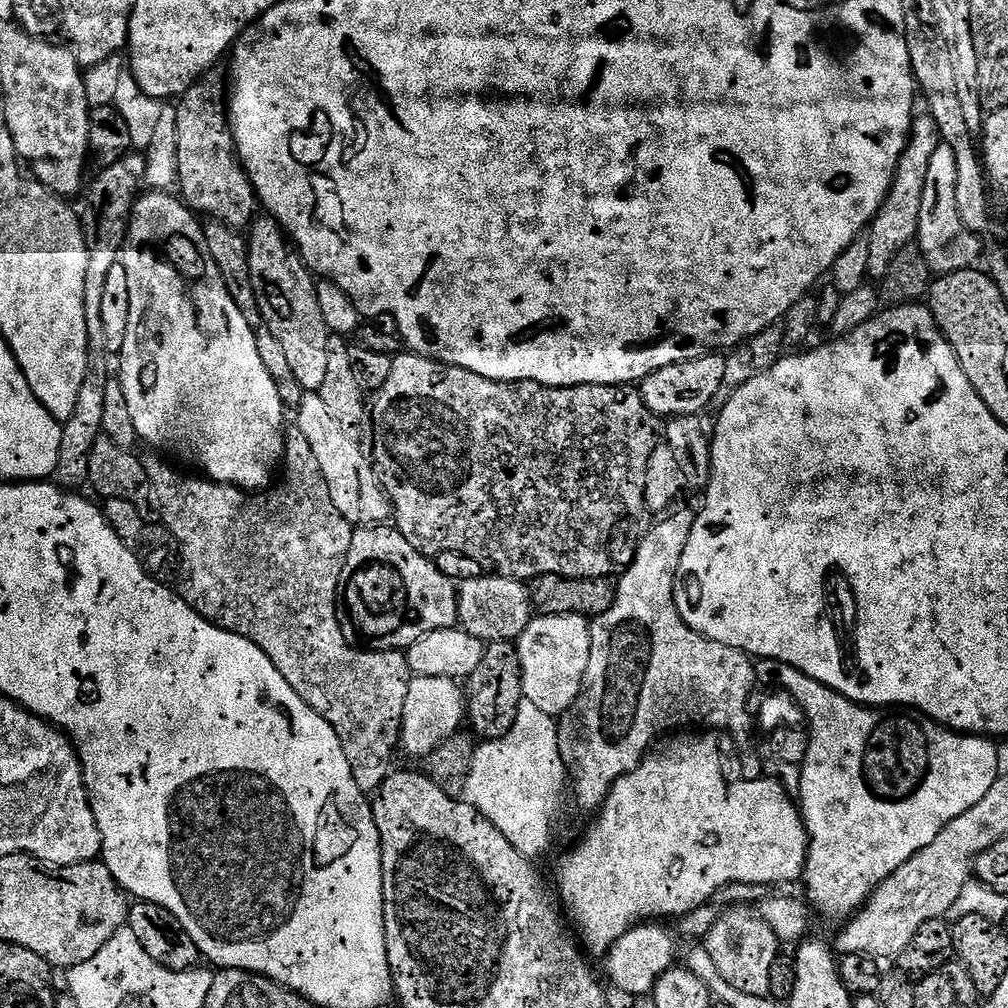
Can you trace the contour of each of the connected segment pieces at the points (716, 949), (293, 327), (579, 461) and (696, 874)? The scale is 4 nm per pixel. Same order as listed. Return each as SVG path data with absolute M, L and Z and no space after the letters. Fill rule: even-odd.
M732 908L729 912L721 911L714 926L706 937L706 947L718 974L738 990L755 996L768 996L770 993L770 966L776 956L781 955L782 942L774 930L755 911L747 912L744 908Z
M264 214L253 220L246 239L252 289L258 298L261 321L270 334L282 342L282 351L290 361L290 371L294 378L298 378L305 393L319 393L320 387L326 382L326 369L334 359L334 352L328 349L330 333L322 318L322 306L318 306L314 273L275 218Z
M408 350L403 354L397 355L390 366L390 378L382 390L378 390L370 400L370 420L372 416L372 450L370 448L370 459L373 470L376 472L377 482L388 493L394 509L395 527L418 550L422 555L434 558L443 552L457 552L466 554L466 558L474 558L489 573L497 576L509 576L515 580L531 582L538 576L546 574L558 574L559 576L569 576L577 580L578 578L602 578L603 576L619 577L620 571L631 569L636 551L643 545L645 536L649 535L653 517L650 515L644 497L644 487L646 486L646 466L650 462L650 454L654 454L657 444L662 440L662 420L661 417L654 415L642 402L642 394L639 387L631 384L579 384L569 388L555 388L539 384L533 380L491 380L482 374L474 374L474 370L459 368L453 364L444 364L440 360L431 360L428 356L418 356L415 352Z
M708 730L696 734L700 736L688 735L692 734L676 734L668 738L673 740L665 739L655 751L641 760L633 772L627 772L625 776L618 778L618 782L614 782L610 794L605 798L604 805L595 813L596 821L585 830L584 837L573 846L572 852L566 853L560 860L560 869L556 872L556 880L560 883L558 900L583 951L589 957L607 957L608 951L612 949L614 942L618 942L618 938L622 938L622 934L645 922L660 918L656 916L683 918L695 908L705 907L711 901L708 899L715 892L722 891L727 884L788 884L791 880L799 881L804 875L804 866L808 862L808 831L800 809L794 803L788 789L775 778L743 778L744 780L738 781L737 784L728 785L728 776L724 773L724 760L720 757L720 740L716 737L719 735Z

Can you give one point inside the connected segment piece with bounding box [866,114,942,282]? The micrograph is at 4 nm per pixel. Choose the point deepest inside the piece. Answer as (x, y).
(897, 224)

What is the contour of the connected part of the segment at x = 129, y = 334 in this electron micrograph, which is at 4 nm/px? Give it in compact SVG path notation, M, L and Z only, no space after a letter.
M145 191L136 201L132 211L128 241L124 243L122 253L122 263L126 270L126 282L130 282L130 323L126 325L126 342L122 342L122 350L118 354L118 360L120 360L118 379L122 386L122 394L126 394L126 402L130 405L130 415L134 418L137 437L141 441L145 440L146 443L153 444L156 448L169 448L170 451L177 452L188 460L197 460L201 468L199 471L207 479L217 480L220 484L233 484L235 488L245 490L267 489L273 483L284 458L286 405L284 399L278 394L278 386L274 386L274 378L270 378L270 370L266 370L265 364L262 363L262 354L258 354L256 328L250 322L246 322L242 310L228 292L226 282L210 254L204 224L198 219L197 213L193 212L179 195L171 191Z

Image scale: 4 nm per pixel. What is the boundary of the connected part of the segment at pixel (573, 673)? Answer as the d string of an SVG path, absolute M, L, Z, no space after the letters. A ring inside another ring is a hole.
M537 615L530 621L518 641L524 700L548 716L563 716L584 689L586 666L590 666L591 637L592 626L587 616Z

